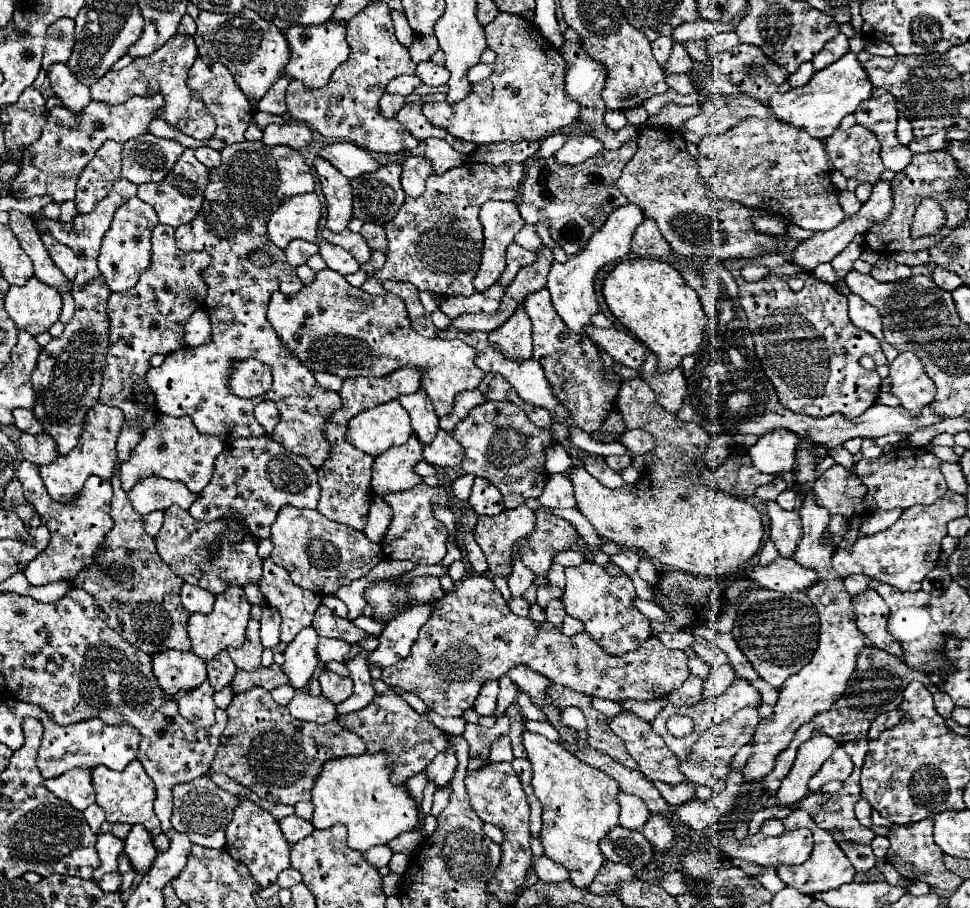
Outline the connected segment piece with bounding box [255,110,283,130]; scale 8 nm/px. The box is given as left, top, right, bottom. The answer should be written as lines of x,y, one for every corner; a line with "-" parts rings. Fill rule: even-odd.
255,110
255,122
257,126
263,130
267,124
283,124
283,118
281,116
275,116
275,114
269,114
269,112
261,112
261,110

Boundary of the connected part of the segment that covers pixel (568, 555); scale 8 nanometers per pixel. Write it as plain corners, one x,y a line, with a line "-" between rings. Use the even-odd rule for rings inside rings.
565,550
565,552
557,552
553,558
557,564
561,566
579,566
581,562
585,562
585,558
577,552
577,550

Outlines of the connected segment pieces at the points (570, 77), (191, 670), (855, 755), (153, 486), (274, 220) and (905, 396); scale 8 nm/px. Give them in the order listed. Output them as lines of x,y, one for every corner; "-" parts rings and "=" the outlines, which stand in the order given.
563,44
563,46
561,46
561,54
563,54
565,60
567,60
567,76
565,76
565,84
567,84
567,86
565,86
565,92
567,92
573,100
577,100
577,102
581,104
581,114
579,114
577,124
571,124
571,126
567,126
567,128
563,128
563,130
557,130
557,132
569,132
569,130
577,128
579,124
591,124
591,126
593,126
591,136
599,138
599,140
605,144
607,150
617,150
617,148
623,146
625,142
637,138
637,128
631,126
631,124
629,124
627,128
619,130
619,132
613,132
613,130
609,130
609,128
605,130
603,116
605,116
607,108
605,108
605,102
601,102
601,90
605,88
605,66
601,66
601,62
589,58
589,54
585,54
585,50
581,50
579,44
=
163,650
153,656
153,674
171,698
177,690
191,690
207,680
205,662
193,652
181,650
=
867,738
851,740
851,742
845,742
845,744
841,744
841,746
843,746
843,750
845,750
845,752
853,752
849,753
849,755
851,755
850,757
854,765
853,772
843,782
842,789
833,794
811,792
811,794
807,794
807,796
799,802
799,806
811,814
811,818
817,822
817,826
819,826
819,828
823,828
823,830
839,828
839,830
843,830
843,836
845,836
847,840
853,840
853,842
857,842
857,844
871,844
871,840
875,838
875,834
873,834
873,830
863,828
863,826
857,822
854,810
855,803
859,798
861,798
861,785
859,785
859,783
861,768
864,763
865,754
867,754
=
153,476
143,482
137,482
129,492
129,500
133,508
145,516
153,510
167,510
173,504
187,510
197,500
197,494
189,492
189,488
181,482
171,482
=
315,192
299,194
283,202
267,224
267,236
279,248
287,248
287,244
295,238
303,238
307,242
317,240
317,224
323,216
323,206
=
901,352
891,364
891,392
901,400
911,416
919,416
921,408
933,402
933,394
937,388
933,380
925,374
921,360
913,352

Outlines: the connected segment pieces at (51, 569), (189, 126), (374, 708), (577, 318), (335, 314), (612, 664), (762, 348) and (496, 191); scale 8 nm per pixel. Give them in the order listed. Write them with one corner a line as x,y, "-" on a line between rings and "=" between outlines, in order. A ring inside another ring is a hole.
23,460
21,466
17,468
17,478
23,484
27,502
31,502
35,506
35,510
41,516
41,522
51,532
49,546
35,560
31,560
29,566
25,568
25,576
27,576
29,584
43,586
43,584
57,582
57,580
73,580
85,566
91,564
93,552
101,546
105,534
113,527
113,520
109,514
113,496
111,482
103,480
103,478
97,478
97,476
91,476
85,482
85,486
79,492
75,502
59,504
59,502
53,502
49,498
49,494
45,490
45,484
39,476
39,468
33,462
=
175,34
173,38
169,38
169,42
163,48
155,50
151,56
135,58
127,68
123,68
119,72
109,70
103,78
99,78
91,86
91,98
105,102
105,104
123,104
131,96
151,96
155,92
161,92
165,96
167,104
159,112
159,118
167,120
169,124
173,124
181,132
189,134
191,138
207,140
215,132
215,122
209,116
201,98
195,98
185,84
187,74
189,74
189,66
193,66
195,58
197,58
197,48
195,48
193,36
=
385,692
377,694
369,706
365,706
359,712
347,714
347,716
337,716
339,722
347,724
349,730
359,734
365,744
367,752
379,752
379,750
389,750
389,762
395,764
393,768
393,782
403,784
407,782
409,776
425,770
429,760
435,758
437,752
445,748
445,732
441,732
437,726
433,726
429,720
425,720
421,714
417,714
401,696
395,692
=
633,204
621,206
613,214
609,214
603,228
597,234
593,234
591,242
585,246
583,252
579,252
577,256
571,256
565,264
553,262
551,272
547,276
547,290
551,292
551,300
553,300
557,314
567,324
567,328
573,330
575,334
587,336
585,328
591,326
591,316
599,314
599,302
597,302
595,284
593,284
597,270
613,262
615,258
623,258
629,254
633,234
643,220
645,220
645,214
639,206
633,206
=
331,268
319,270
317,278
311,286
305,286
299,294
287,296
281,292
275,292
271,296
269,308
267,308
267,318
273,324
275,332
283,340
283,344
293,350
297,356
301,356
303,364
309,370
323,370
331,372
345,378
355,378
355,376
387,376
395,372
401,366
421,366
427,368
425,378
421,388
427,392
427,396
433,400
435,412
439,418
449,414
453,410
453,398
465,390
475,390
481,380
483,380
483,370
477,370
475,358
477,358
477,348
471,344
465,344
461,340
429,340
411,330
409,316
405,310
405,302
397,298
395,294
381,294
373,296
363,292
361,288
353,288
343,274
337,274
=
475,574
463,578
453,592
435,602
435,610
421,626
411,654
385,668
381,680
417,694
439,716
461,716
467,708
473,708
487,680
497,680
519,664
527,664
545,678
583,694
613,702
649,702
669,696
689,678
687,662
689,658
683,650
669,650
655,636
635,652
627,652
621,658
609,656
585,632
569,638
551,622
515,616
495,584
487,576
=
769,256
767,268
769,276
765,276
759,282
747,282
739,274
741,264
731,264
733,278
739,286
741,306
749,318
749,330
753,334
755,352
761,360
767,378
773,382
781,404
785,404
789,410
797,410
809,416
829,416
833,412
841,412
847,418
855,418
863,414
877,400
877,394
881,390
881,376
877,374
877,370
865,370
859,364
859,358
867,354
875,360
877,366
885,364
885,354
881,350
879,340
873,338
869,332
853,326
853,322
847,316
847,298
839,294
839,290
833,284
823,284
807,272
797,270
783,256
-
797,276
805,280
805,286
801,292
795,294
789,288
789,280
=
463,164
445,174
431,174
427,178
427,188
417,198
407,198
393,222
385,224
389,254
381,270
375,272
377,280
403,280
415,284
419,290
429,290
437,296
471,296
475,292
473,278
481,264
483,254
483,226
479,222
479,210
487,200
515,200
519,184
523,180
521,164
503,164
493,168
489,164

